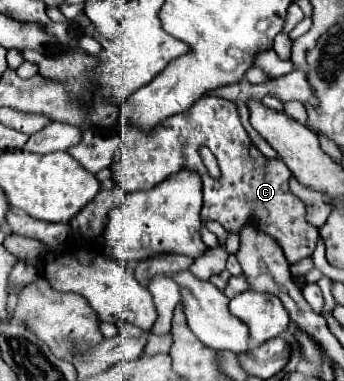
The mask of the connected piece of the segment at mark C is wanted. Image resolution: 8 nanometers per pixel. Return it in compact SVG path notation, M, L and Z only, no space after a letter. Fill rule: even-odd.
M83 85L83 93L89 93L87 101L87 121L81 125L81 131L91 127L111 129L123 133L121 160L111 165L112 179L125 191L151 189L165 175L187 167L197 171L203 179L203 221L215 219L229 231L239 231L249 219L257 217L263 231L277 239L287 261L299 263L309 257L319 241L319 233L305 219L305 205L299 197L295 197L289 189L291 171L281 159L265 159L243 129L237 109L231 101L221 97L205 95L185 113L171 115L165 123L159 123L155 129L143 131L137 127L129 127L121 115L121 105L113 103L113 99L105 99L97 95L99 89L95 85ZM201 147L209 147L219 163L219 179L213 179L203 165L199 155Z

